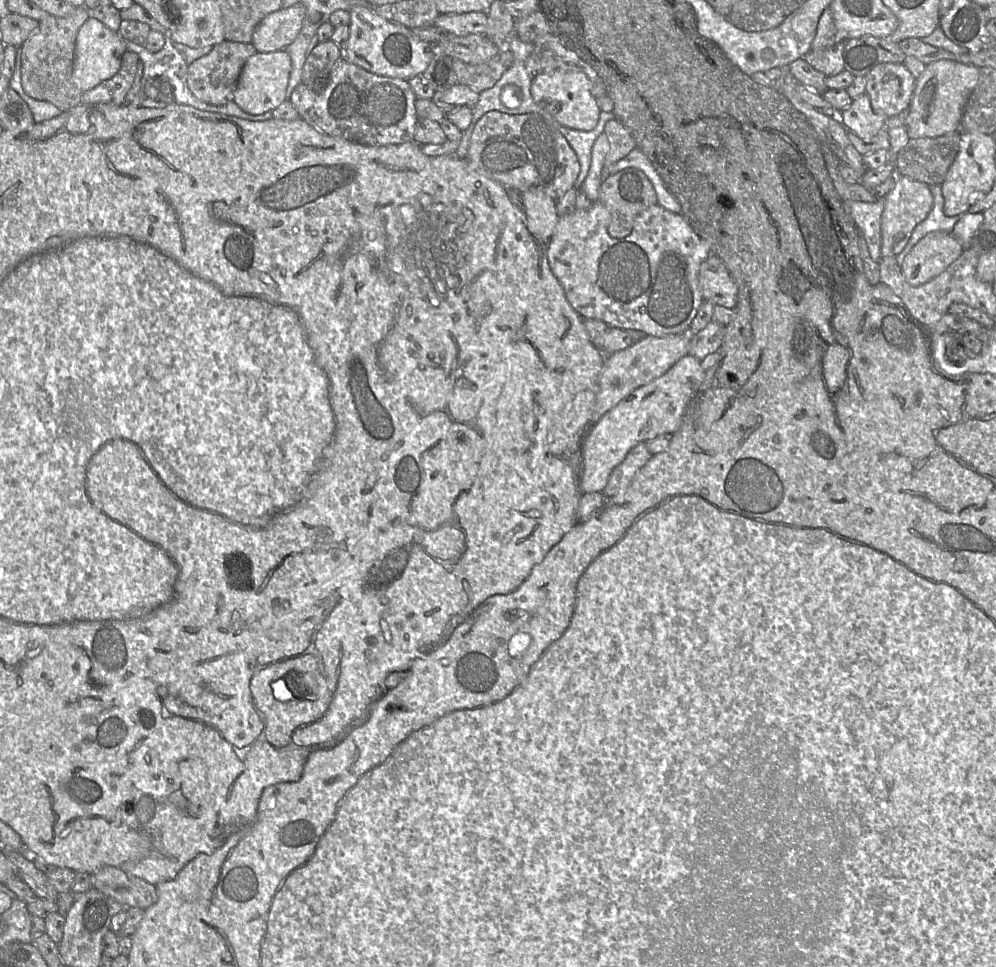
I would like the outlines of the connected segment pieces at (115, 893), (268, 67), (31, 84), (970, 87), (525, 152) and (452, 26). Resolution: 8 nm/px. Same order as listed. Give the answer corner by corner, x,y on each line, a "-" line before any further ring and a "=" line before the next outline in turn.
105,866
91,874
93,888
113,898
124,908
136,907
146,910
158,900
156,887
119,868
=
284,50
250,56
240,73
233,100
245,112
259,115
273,111
286,99
286,89
291,71
291,58
=
84,6
76,7
71,14
65,17
47,15
39,21
35,32
21,45
21,84
24,91
33,99
52,103
62,112
81,104
82,92
72,82
72,71
76,37
79,28
89,18
87,9
=
938,60
926,65
924,72
916,79
914,93
908,108
905,122
910,139
924,137
939,137
945,134
961,131
961,119
967,100
977,85
979,68
953,60
=
499,111
487,112
478,120
472,132
465,159
471,169
502,184
506,189
538,190
555,201
574,187
580,172
578,157
566,138
536,113
511,115
=
482,11
439,14
434,21
434,26
444,29
449,34
459,36
488,35
489,30
487,12

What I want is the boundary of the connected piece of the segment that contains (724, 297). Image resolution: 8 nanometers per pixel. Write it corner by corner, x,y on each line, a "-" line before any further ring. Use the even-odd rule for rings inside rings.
710,255
700,266
699,286
704,300
726,308
735,308
738,289
726,266
715,255

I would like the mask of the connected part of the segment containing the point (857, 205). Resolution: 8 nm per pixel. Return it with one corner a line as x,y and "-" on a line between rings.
885,198
875,202
852,201
849,214
859,233
866,240
868,251
875,262
881,255
881,217
885,207

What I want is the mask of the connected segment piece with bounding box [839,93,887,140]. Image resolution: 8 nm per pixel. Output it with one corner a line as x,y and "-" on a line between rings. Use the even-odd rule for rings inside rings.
864,93
853,100
850,106
839,112
839,121
847,131
852,131
863,140
871,140
881,130
886,127
887,117
872,108
871,101
867,93

